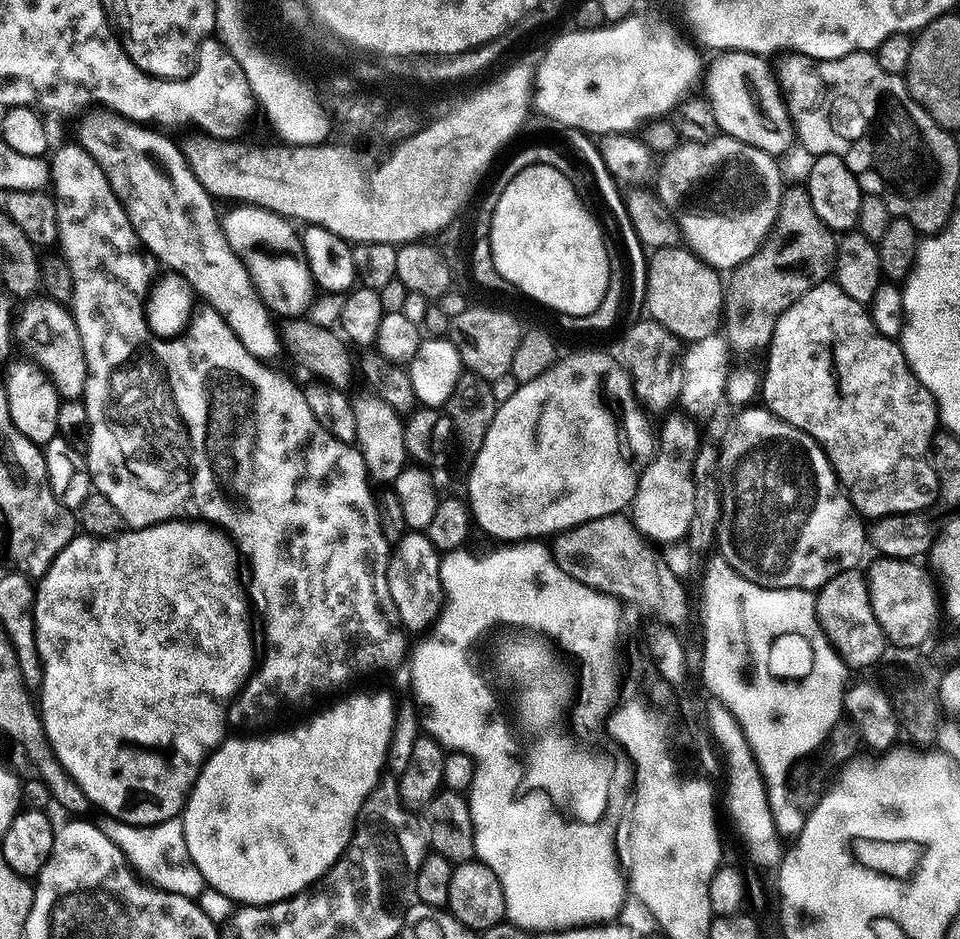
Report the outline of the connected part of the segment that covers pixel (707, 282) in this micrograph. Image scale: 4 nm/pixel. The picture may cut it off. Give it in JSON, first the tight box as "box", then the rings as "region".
{"box":[644,246,725,342],"region":[[[684,246],[658,248],[649,256],[652,257],[648,260],[648,273],[644,276],[644,304],[648,307],[647,315],[681,342],[693,342],[713,335],[721,327],[724,315],[725,281],[721,273]]]}

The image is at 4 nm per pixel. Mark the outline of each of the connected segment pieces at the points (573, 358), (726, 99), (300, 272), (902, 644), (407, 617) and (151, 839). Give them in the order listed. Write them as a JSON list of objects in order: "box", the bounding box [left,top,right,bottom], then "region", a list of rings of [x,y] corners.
[{"box":[466,352,656,542],"region":[[[572,352],[569,356],[561,355],[555,364],[538,378],[525,384],[517,384],[514,394],[506,398],[506,402],[496,405],[496,413],[482,438],[479,448],[475,449],[472,469],[468,472],[468,496],[466,503],[472,510],[472,518],[477,529],[480,528],[496,542],[519,542],[522,540],[540,540],[552,538],[557,534],[570,530],[582,522],[590,522],[594,518],[615,516],[623,513],[631,505],[636,487],[640,481],[642,470],[656,451],[654,428],[648,425],[645,411],[638,405],[633,393],[632,379],[615,359],[611,360],[604,352]]]},{"box":[706,50,796,157],"region":[[[724,50],[719,53],[720,56],[713,62],[712,66],[707,67],[706,80],[708,76],[708,92],[706,99],[714,110],[714,118],[718,118],[718,126],[721,133],[730,138],[738,138],[738,142],[746,142],[746,146],[754,146],[763,152],[769,152],[771,156],[783,157],[783,152],[788,152],[794,148],[796,137],[796,126],[792,123],[792,114],[788,111],[785,97],[782,95],[782,89],[774,75],[767,59],[762,56],[756,56],[753,52],[734,52]]]},{"box":[220,203,314,318],"region":[[[237,203],[220,217],[220,225],[230,242],[230,250],[246,266],[262,302],[280,318],[298,318],[314,296],[312,275],[304,257],[304,241],[297,225],[287,216],[279,216],[253,204]]]},{"box":[866,558,942,648],"region":[[[876,558],[876,561],[869,568],[866,568],[870,606],[874,606],[874,616],[878,618],[878,626],[882,626],[884,639],[891,647],[893,644],[896,648],[916,648],[919,644],[926,643],[931,638],[932,631],[936,628],[936,623],[940,620],[942,600],[939,595],[936,597],[936,590],[938,594],[937,581],[934,579],[933,573],[927,567],[924,569],[920,564],[922,563],[917,562],[915,559]]]},{"box":[387,531,444,633],"region":[[[408,531],[389,553],[387,582],[400,623],[407,633],[425,633],[439,619],[444,607],[444,587],[441,582],[440,557],[427,533]]]},{"box":[98,818,205,898],"region":[[[104,818],[99,821],[98,827],[106,834],[106,838],[110,838],[110,842],[114,842],[122,850],[133,869],[154,887],[193,898],[199,897],[200,891],[205,891],[202,874],[198,866],[194,866],[190,850],[186,850],[183,819],[167,820],[150,826],[134,826],[123,824],[121,820]]]}]

